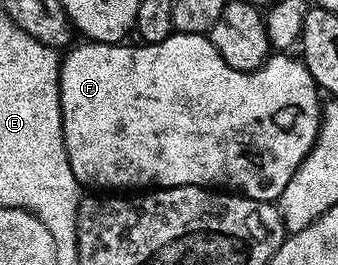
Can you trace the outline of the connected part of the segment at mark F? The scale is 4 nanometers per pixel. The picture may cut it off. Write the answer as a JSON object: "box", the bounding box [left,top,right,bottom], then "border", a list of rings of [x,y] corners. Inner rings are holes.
{"box":[59,31,321,201],"border":[[[174,31],[169,38],[165,38],[159,44],[127,43],[83,42],[80,48],[72,47],[66,53],[68,56],[62,57],[59,66],[59,105],[63,119],[63,141],[69,166],[73,170],[77,183],[86,187],[88,184],[91,190],[154,190],[192,184],[198,188],[226,190],[254,200],[278,201],[281,190],[289,186],[289,178],[293,178],[297,166],[301,166],[311,147],[315,145],[319,133],[321,89],[309,74],[302,59],[295,57],[294,60],[289,56],[291,54],[271,54],[260,68],[255,68],[252,72],[242,72],[230,68],[225,58],[221,58],[221,54],[215,49],[215,43],[198,32]]]}

